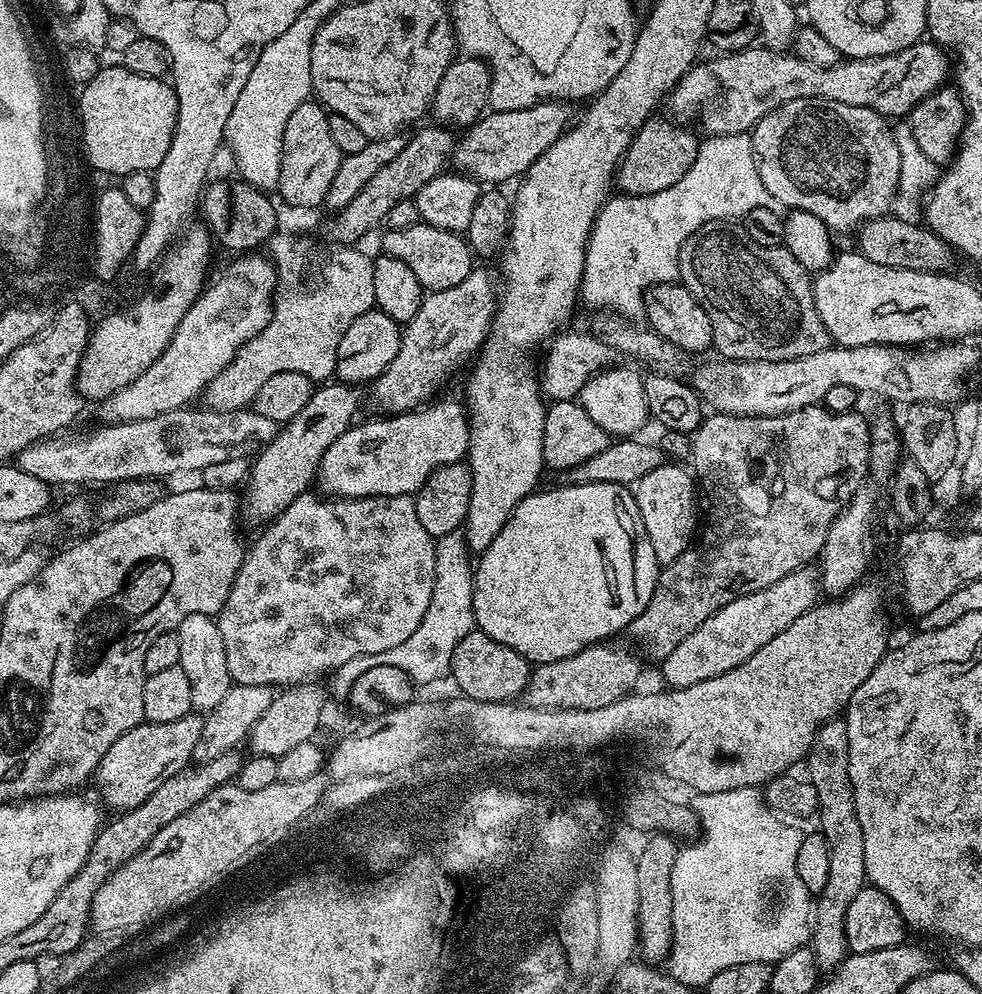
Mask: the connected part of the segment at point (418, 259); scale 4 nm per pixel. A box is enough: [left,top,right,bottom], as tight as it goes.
[378,222,474,292]

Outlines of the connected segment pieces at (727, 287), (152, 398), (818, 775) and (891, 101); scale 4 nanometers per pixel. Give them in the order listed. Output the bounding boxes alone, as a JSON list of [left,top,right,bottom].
[[680,220,830,360],[98,254,278,424],[806,718,866,970],[670,42,950,136]]

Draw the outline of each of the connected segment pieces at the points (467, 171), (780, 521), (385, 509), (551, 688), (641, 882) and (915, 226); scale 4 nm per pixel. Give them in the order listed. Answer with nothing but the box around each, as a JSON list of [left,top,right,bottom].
[[455,100,574,186],[630,404,870,662],[215,494,437,686],[523,642,641,710],[636,834,678,962],[858,214,958,274]]

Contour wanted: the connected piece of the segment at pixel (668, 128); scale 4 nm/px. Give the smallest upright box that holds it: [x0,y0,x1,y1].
[616,116,700,196]

